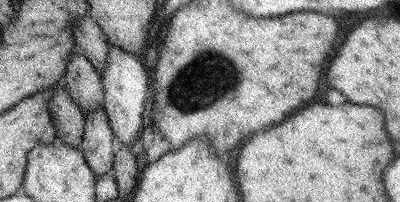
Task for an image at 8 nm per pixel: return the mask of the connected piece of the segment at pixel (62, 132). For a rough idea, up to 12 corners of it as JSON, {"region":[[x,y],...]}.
{"region":[[62,81],[49,105],[57,141],[76,149],[84,133],[84,112]]}

